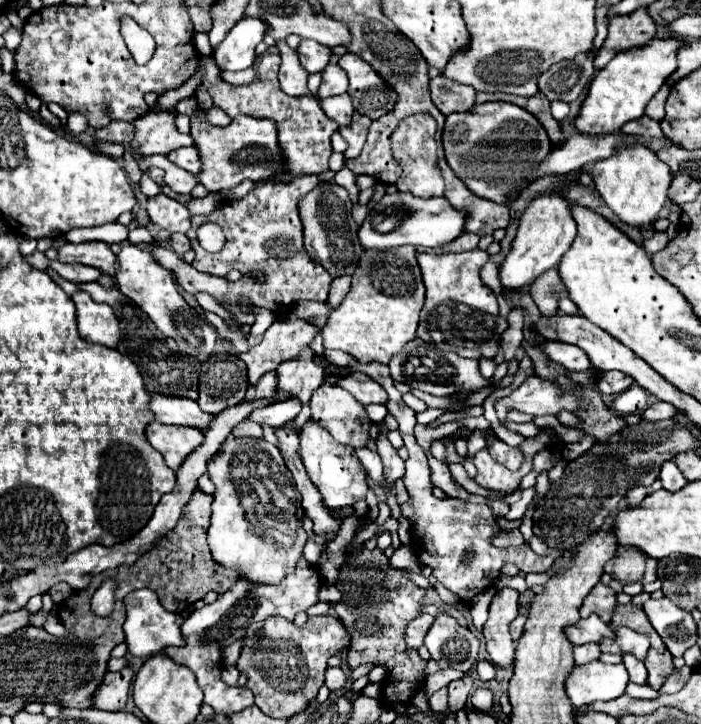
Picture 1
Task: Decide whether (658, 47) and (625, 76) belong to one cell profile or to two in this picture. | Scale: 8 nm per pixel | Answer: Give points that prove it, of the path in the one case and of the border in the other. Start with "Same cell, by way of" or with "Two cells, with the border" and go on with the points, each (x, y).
Same cell, by way of (627, 73)

